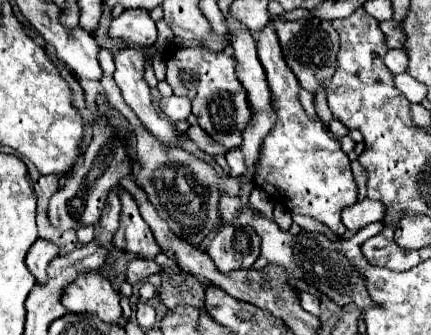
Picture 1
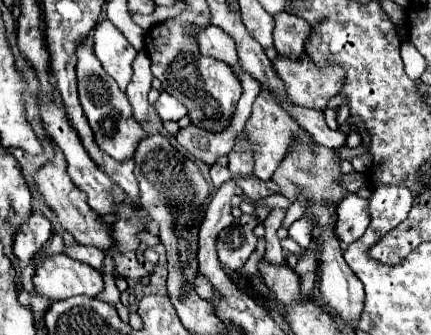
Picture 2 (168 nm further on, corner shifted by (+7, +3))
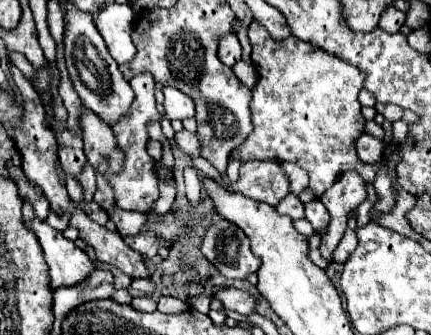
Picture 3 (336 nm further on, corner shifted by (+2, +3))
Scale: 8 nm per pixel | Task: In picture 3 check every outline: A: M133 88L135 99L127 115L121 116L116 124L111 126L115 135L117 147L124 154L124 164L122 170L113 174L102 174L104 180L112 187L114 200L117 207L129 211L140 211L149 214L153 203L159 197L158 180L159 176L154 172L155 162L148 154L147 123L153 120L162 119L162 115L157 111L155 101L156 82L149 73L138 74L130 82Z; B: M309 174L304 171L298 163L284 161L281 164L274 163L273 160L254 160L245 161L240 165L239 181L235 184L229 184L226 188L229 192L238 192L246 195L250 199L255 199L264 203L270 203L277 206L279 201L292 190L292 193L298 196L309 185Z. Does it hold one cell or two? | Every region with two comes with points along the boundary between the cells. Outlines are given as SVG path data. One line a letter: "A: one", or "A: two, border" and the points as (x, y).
A: one
B: two, border (282, 163), (283, 172), (287, 176), (290, 189)

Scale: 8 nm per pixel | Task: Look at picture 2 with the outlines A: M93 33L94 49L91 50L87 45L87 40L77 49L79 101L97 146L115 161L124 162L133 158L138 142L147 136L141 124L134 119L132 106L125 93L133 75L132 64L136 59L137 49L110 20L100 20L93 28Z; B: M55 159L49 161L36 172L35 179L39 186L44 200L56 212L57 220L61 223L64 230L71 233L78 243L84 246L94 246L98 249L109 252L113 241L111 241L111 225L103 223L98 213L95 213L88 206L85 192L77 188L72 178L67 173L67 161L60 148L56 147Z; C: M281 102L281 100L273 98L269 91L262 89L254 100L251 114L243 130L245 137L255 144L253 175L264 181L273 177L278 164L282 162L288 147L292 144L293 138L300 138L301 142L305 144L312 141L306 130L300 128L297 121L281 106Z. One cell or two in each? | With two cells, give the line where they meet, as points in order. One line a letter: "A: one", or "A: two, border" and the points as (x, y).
A: two, border (93, 50), (92, 52), (101, 67), (124, 92)
B: one
C: one

